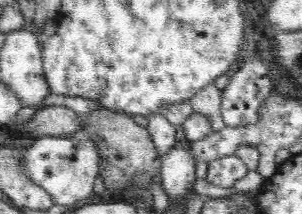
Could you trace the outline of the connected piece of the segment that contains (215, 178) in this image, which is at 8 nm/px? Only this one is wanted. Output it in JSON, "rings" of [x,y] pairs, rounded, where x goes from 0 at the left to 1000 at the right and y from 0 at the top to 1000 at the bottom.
{"rings":[[[762,720],[689,762],[682,836],[709,864],[755,879],[772,874],[775,850],[795,841],[821,799],[825,785],[798,738]]]}

